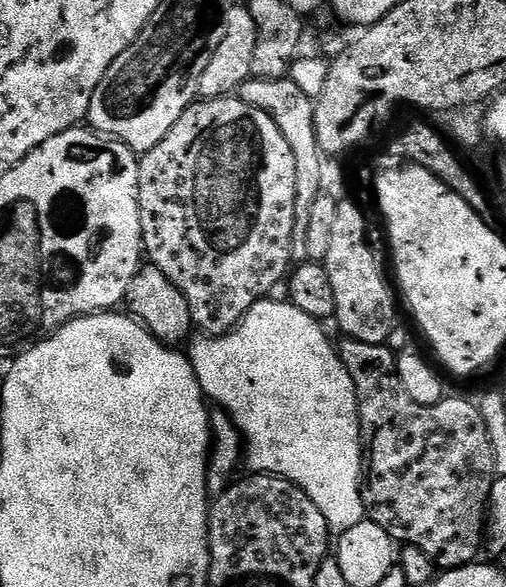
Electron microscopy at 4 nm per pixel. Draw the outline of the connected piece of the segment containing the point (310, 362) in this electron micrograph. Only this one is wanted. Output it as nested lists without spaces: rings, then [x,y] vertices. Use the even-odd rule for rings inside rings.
[[[265,299],[256,302],[256,306],[252,306],[252,310],[248,310],[248,314],[244,314],[241,322],[228,335],[207,336],[202,334],[197,337],[199,340],[191,339],[188,355],[190,365],[194,368],[194,373],[200,382],[202,393],[206,395],[207,401],[211,405],[218,404],[214,406],[225,412],[230,421],[242,433],[245,467],[250,467],[249,471],[254,474],[282,476],[288,482],[295,484],[300,490],[304,490],[304,494],[308,494],[308,498],[312,498],[312,502],[316,502],[320,514],[324,514],[331,533],[341,534],[352,530],[352,526],[360,526],[360,522],[366,519],[366,511],[362,501],[362,439],[360,438],[360,422],[358,421],[356,386],[352,382],[344,362],[338,356],[338,348],[335,345],[330,345],[330,340],[326,337],[326,332],[322,328],[325,327],[319,321],[313,320],[308,314],[304,314],[304,310],[296,310],[294,304],[272,302]]]

